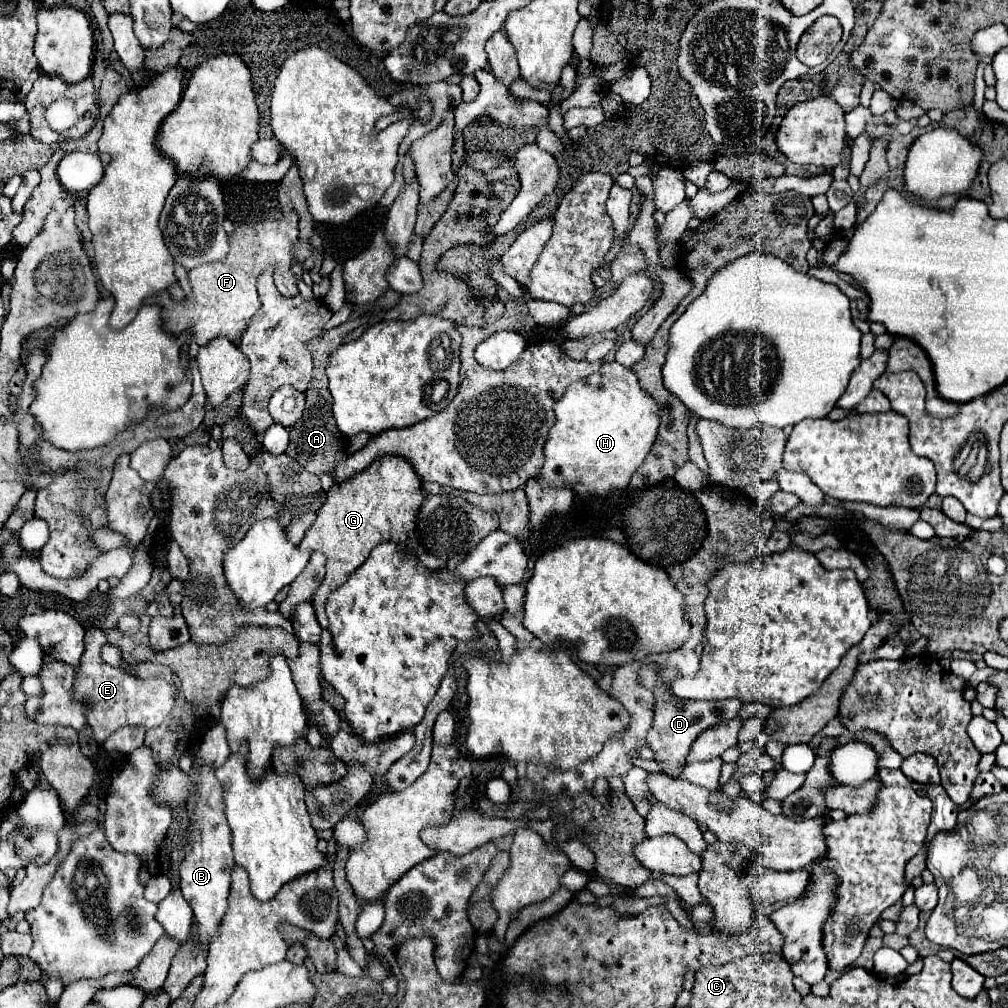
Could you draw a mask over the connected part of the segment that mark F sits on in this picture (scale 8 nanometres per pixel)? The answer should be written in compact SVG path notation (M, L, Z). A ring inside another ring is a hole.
M282 214L282 218L266 218L254 224L242 224L228 236L230 252L224 260L196 266L188 272L192 286L192 296L176 302L170 292L158 292L156 304L162 306L164 328L170 334L180 334L188 328L196 330L196 342L204 346L206 342L226 336L232 342L240 340L250 318L260 310L260 300L256 292L256 278L268 267L274 268L275 285L286 297L298 294L297 277L292 273L290 248L298 238L298 214Z

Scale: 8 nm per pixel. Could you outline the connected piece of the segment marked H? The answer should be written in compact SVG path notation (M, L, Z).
M604 362L602 368L592 376L572 382L564 398L556 402L554 412L556 424L550 428L550 436L544 446L546 464L538 478L544 486L568 484L578 494L606 494L610 490L626 488L636 468L648 456L660 426L660 406L648 392L640 388L638 376L618 362Z

